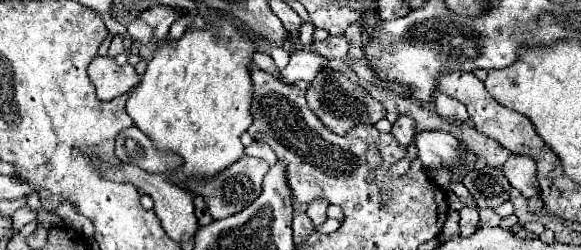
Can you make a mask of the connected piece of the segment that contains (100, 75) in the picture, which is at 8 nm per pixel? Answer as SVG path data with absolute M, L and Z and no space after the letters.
M96 56L88 66L88 74L100 100L114 100L128 94L140 80L132 66L118 66L110 56Z

